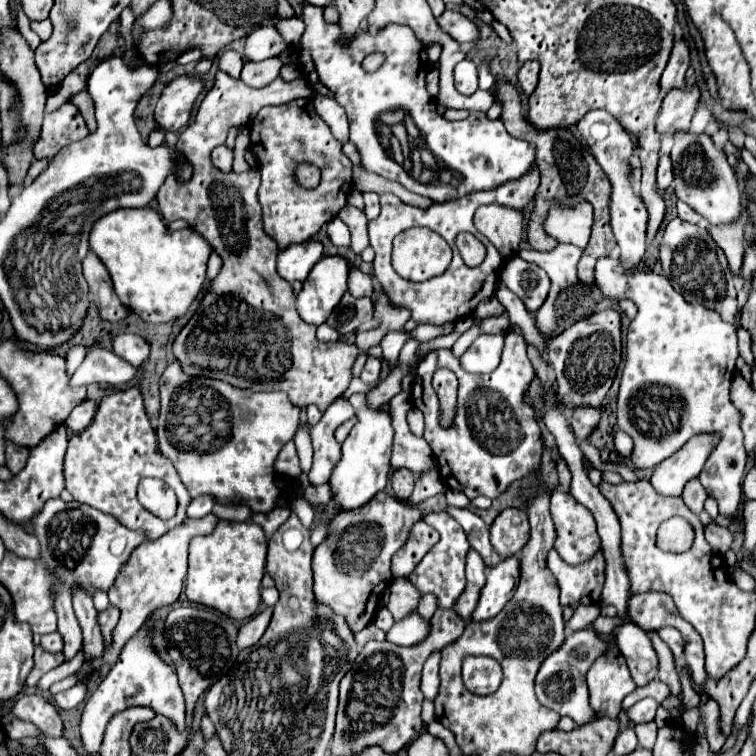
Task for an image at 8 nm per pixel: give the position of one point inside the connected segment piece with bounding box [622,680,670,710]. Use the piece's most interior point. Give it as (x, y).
(658, 690)

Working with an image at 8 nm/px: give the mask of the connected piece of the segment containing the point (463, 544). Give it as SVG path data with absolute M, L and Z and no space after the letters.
M430 512L424 516L424 522L440 532L440 542L436 546L432 546L432 550L420 560L420 564L414 568L414 572L408 578L418 588L418 592L436 594L440 608L452 608L454 600L462 594L462 590L466 586L464 560L466 560L470 544L468 544L468 538L466 538L462 526L446 512Z

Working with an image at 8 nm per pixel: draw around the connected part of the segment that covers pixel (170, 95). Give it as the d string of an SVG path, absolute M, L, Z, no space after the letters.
M178 76L162 92L156 114L158 126L166 132L178 132L188 124L192 104L202 90L202 82L196 76Z

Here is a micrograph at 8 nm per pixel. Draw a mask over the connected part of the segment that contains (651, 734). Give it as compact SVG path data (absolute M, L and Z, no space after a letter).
M644 722L644 724L636 726L634 732L636 732L636 736L638 736L638 744L640 744L642 748L654 748L656 730L658 730L656 722Z

